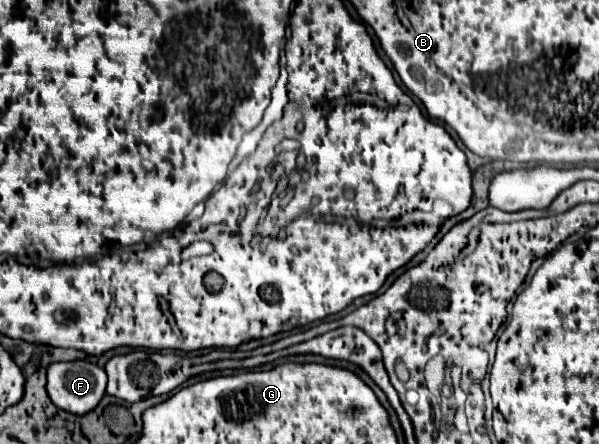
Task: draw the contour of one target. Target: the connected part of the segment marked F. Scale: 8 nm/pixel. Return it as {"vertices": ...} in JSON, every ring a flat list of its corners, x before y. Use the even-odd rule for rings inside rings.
{"vertices":[[54,362,48,366,46,392,50,400,72,414,86,414,92,410,106,390,104,368,86,362]]}

